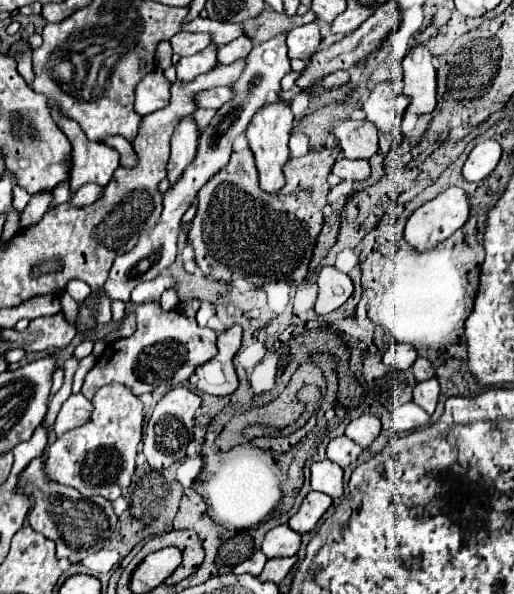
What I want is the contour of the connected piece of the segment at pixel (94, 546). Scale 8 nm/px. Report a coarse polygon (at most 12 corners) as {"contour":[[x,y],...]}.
{"contour":[[42,458],[20,474],[34,530],[78,564],[118,518],[106,498],[48,482]]}

